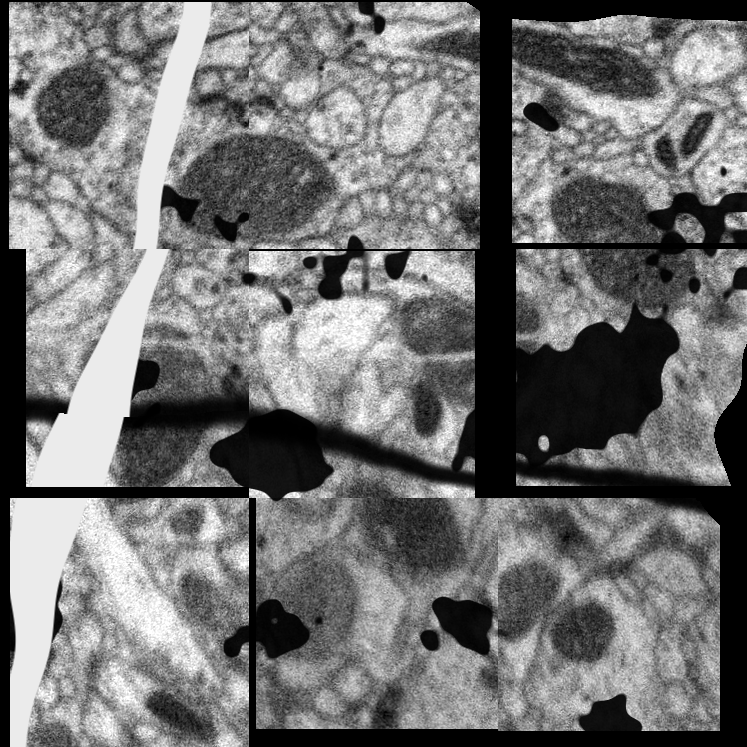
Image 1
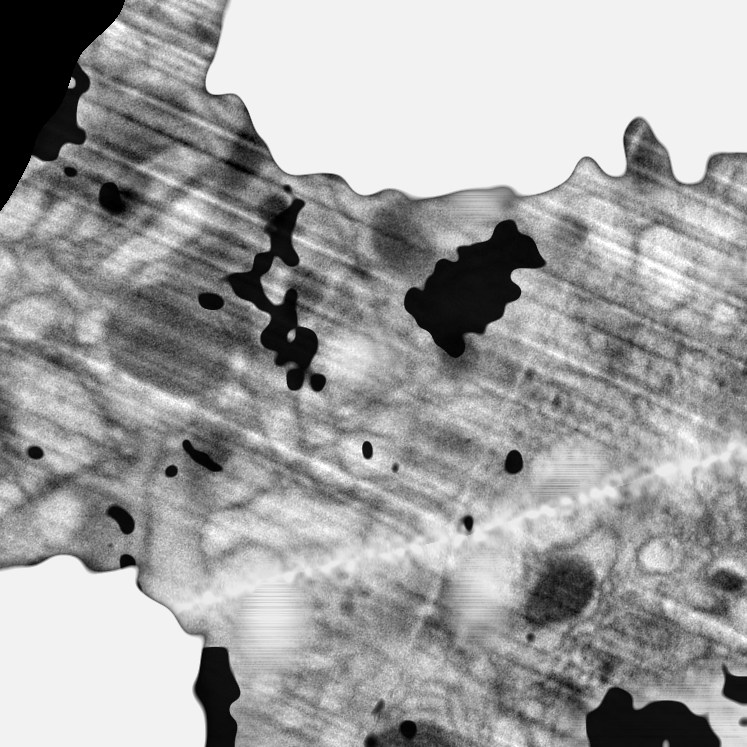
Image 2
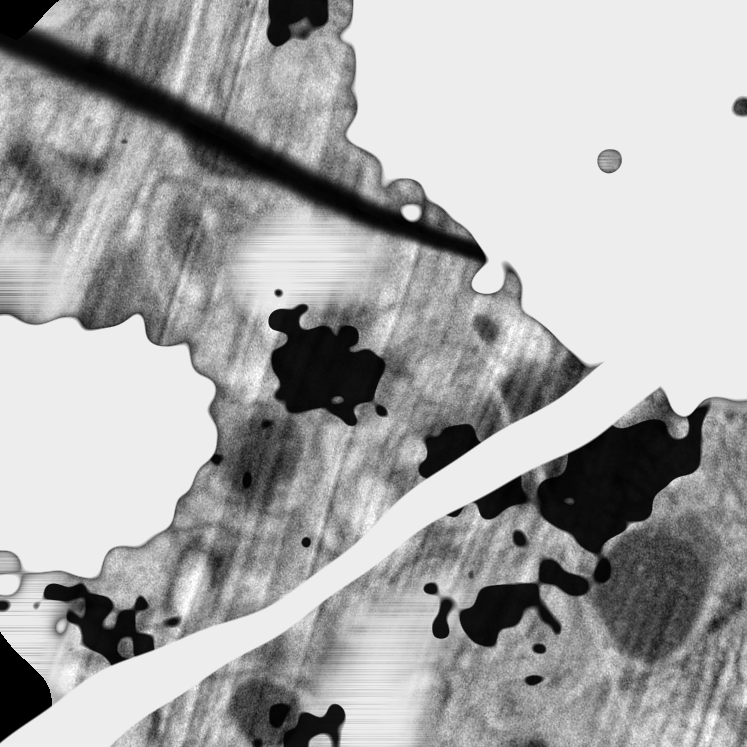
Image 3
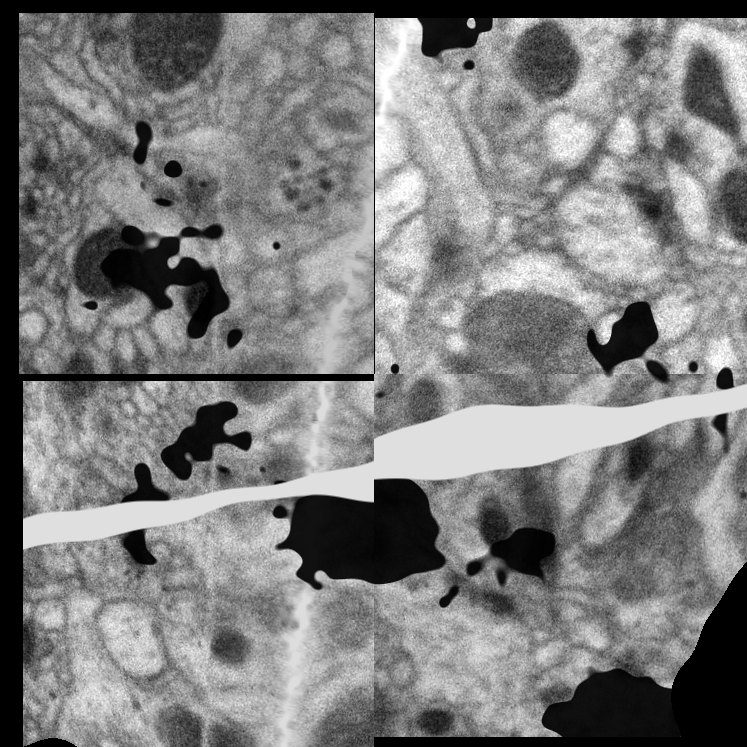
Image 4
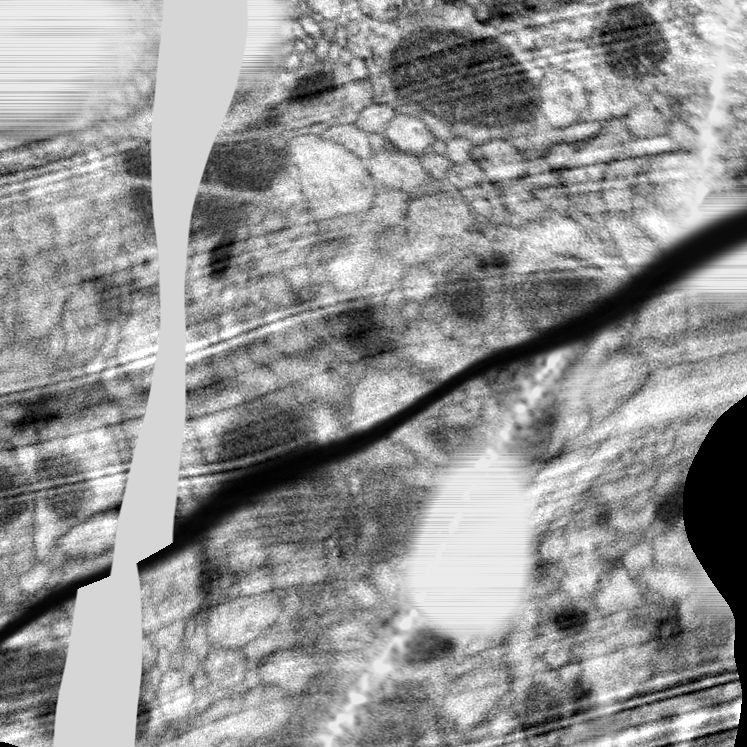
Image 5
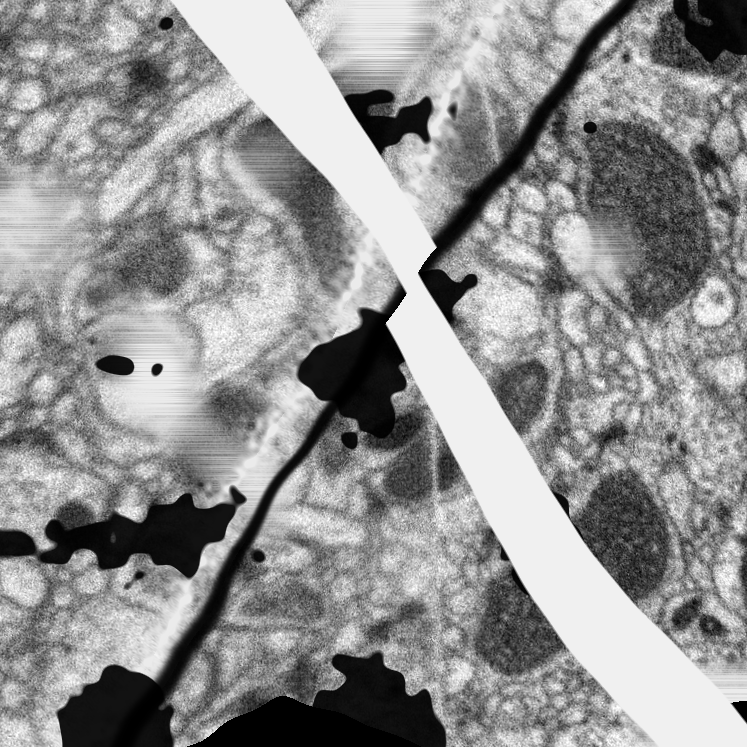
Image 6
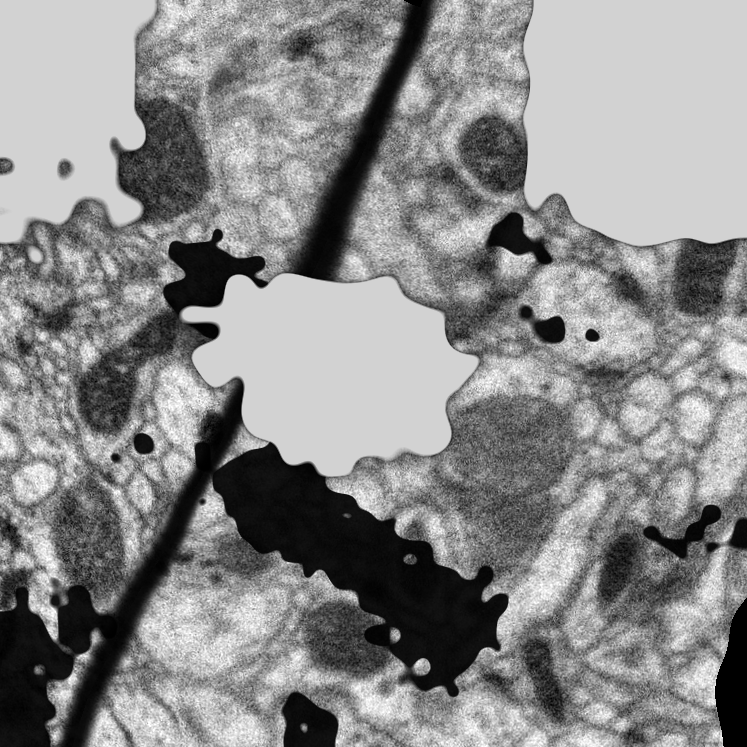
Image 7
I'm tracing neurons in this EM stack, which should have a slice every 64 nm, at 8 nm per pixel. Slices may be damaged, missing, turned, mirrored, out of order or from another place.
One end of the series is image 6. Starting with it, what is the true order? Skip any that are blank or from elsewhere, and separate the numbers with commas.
6, 1, 5, 3, 7, 2, 4

